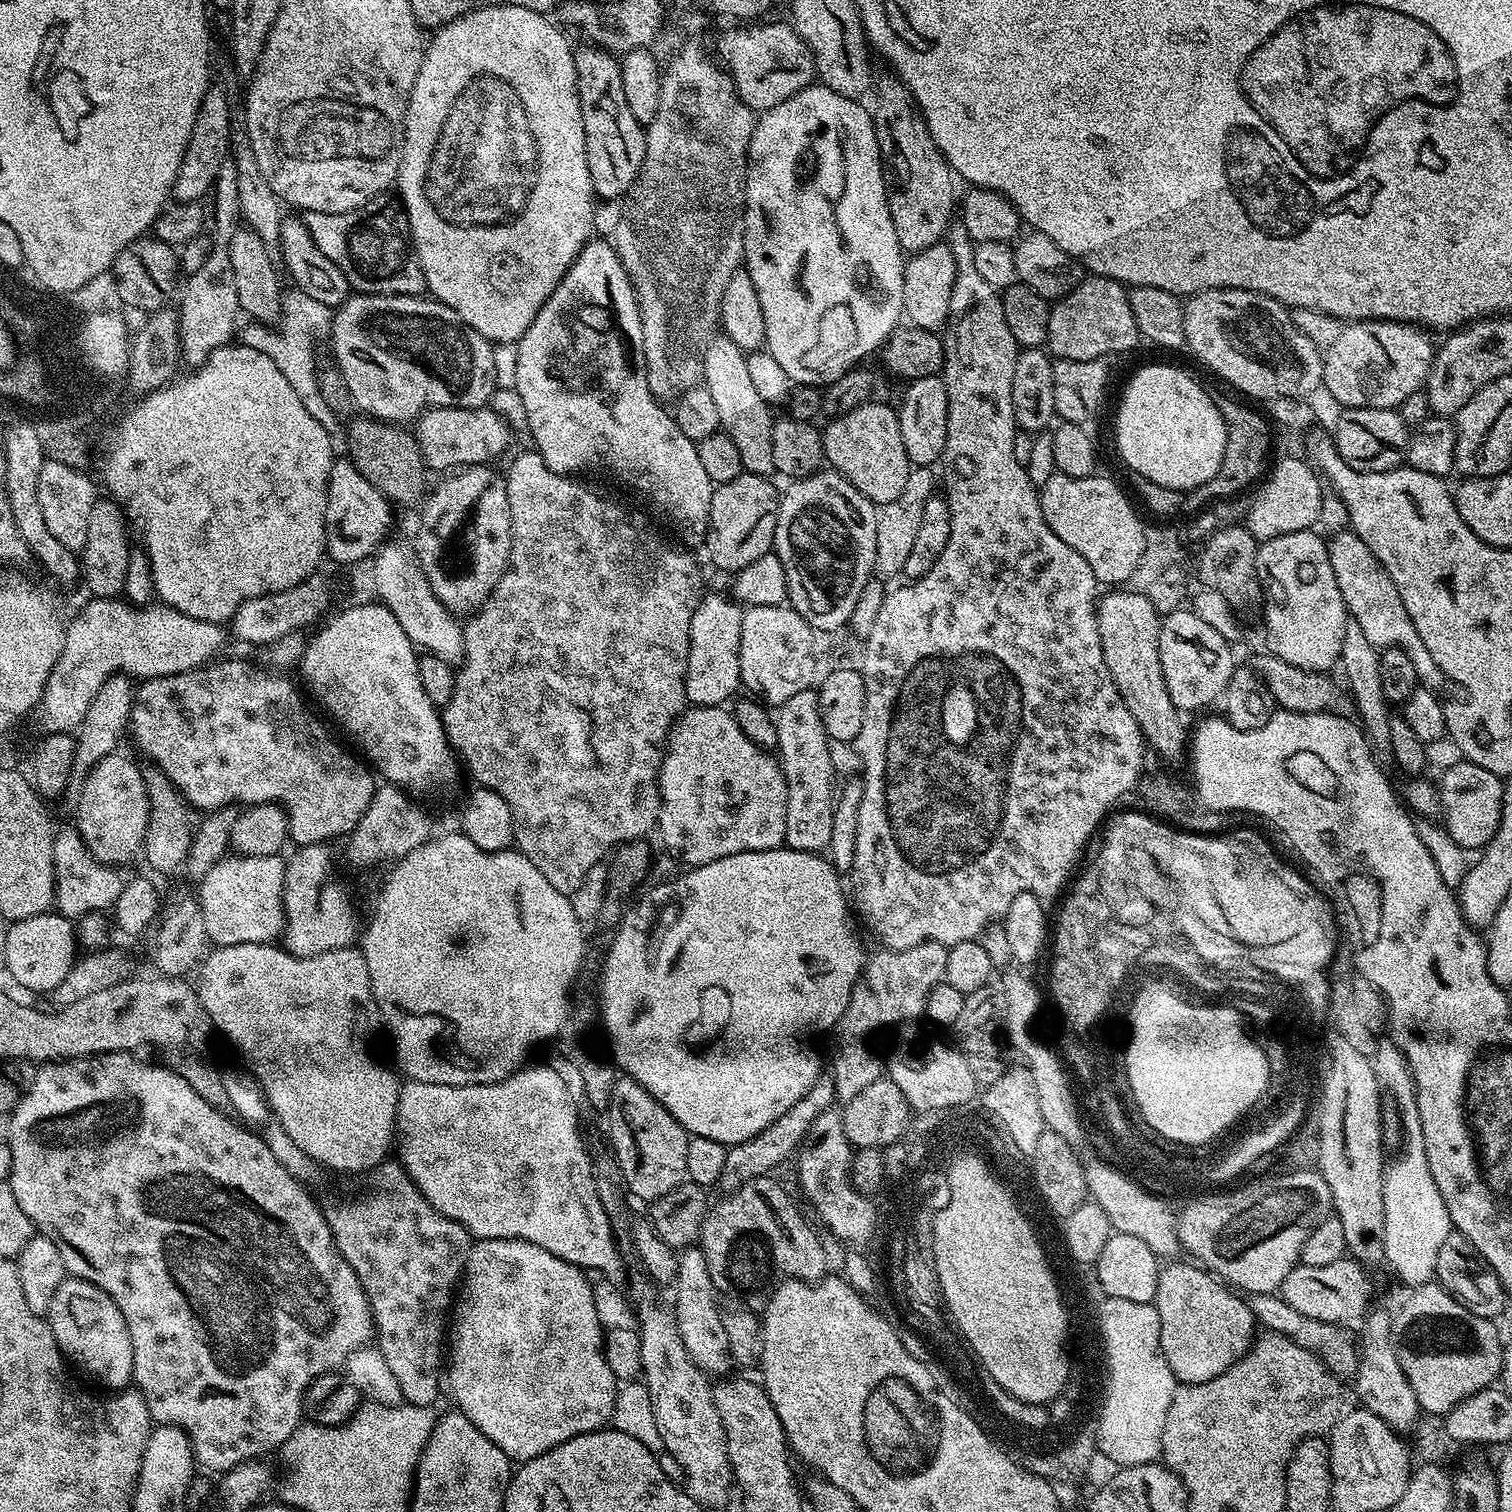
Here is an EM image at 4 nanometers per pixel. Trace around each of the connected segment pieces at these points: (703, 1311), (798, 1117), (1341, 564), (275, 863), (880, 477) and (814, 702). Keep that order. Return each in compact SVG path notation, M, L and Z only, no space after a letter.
M689 1246L679 1253L678 1274L672 1283L674 1292L674 1306L672 1313L678 1326L679 1336L691 1360L705 1375L725 1375L729 1366L732 1366L728 1338L722 1325L721 1309L718 1310L715 1300L718 1299L710 1278L706 1258L698 1246Z
M831 1079L817 1080L814 1086L810 1086L810 1090L805 1096L798 1102L794 1102L794 1106L790 1106L790 1110L786 1110L786 1114L782 1118L770 1122L770 1126L766 1126L766 1130L762 1130L754 1138L741 1144L733 1144L728 1148L726 1166L722 1170L719 1187L724 1188L725 1193L736 1192L742 1185L754 1178L775 1173L775 1168L783 1160L791 1161L794 1153L799 1149L800 1143L804 1140L804 1135L810 1130L814 1118L818 1118L818 1114L829 1111L833 1107L832 1100L836 1099L836 1088Z
M1340 530L1335 533L1333 540L1327 541L1330 554L1330 566L1334 566L1334 578L1338 578L1338 586L1342 590L1344 605L1348 607L1348 615L1362 626L1362 634L1370 638L1370 642L1377 649L1401 648L1410 654L1414 661L1414 670L1418 670L1421 685L1433 690L1440 690L1446 684L1446 677L1442 666L1434 662L1430 650L1426 650L1426 642L1422 642L1421 635L1406 614L1406 606L1402 606L1402 594L1398 594L1398 586L1390 578L1390 574L1374 558L1370 546L1358 538L1358 534L1351 530Z
M228 854L199 881L198 903L213 945L275 941L284 930L284 865L280 856Z
M869 402L849 412L839 413L835 418L829 419L832 421L829 422L828 429L826 427L823 429L822 435L825 461L840 475L845 476L858 491L866 494L866 498L870 498L873 504L883 506L894 502L894 498L898 498L898 494L902 494L910 465L906 446L902 446L902 430L897 409L893 405L891 408L888 404L876 403Z
M809 690L795 694L786 703L779 705L775 713L774 723L778 730L778 751L780 769L786 778L786 838L785 845L803 852L823 853L830 842L830 833L834 827L834 810L836 809L836 768L832 765L833 745L822 726L822 714L818 714L818 698L816 692Z

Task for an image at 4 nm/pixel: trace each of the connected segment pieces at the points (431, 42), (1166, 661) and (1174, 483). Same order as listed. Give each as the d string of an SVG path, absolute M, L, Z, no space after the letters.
M496 2L486 5L485 8L473 7L471 12L462 14L462 18L454 18L454 22L435 29L427 41L424 61L418 70L418 78L414 82L414 90L410 90L410 102L406 106L404 145L395 183L398 188L400 184L398 196L404 205L404 211L408 213L411 241L416 247L427 291L435 299L450 306L458 319L496 344L516 342L522 334L526 334L538 310L542 310L560 279L575 262L576 255L593 235L594 193L586 158L586 134L582 126L582 110L578 98L574 48L573 45L568 45L567 38L563 36L565 33L548 20L551 19L543 12L522 10L522 6L506 6L503 2Z
M1183 608L1163 617L1158 642L1162 676L1171 702L1181 713L1200 710L1223 697L1236 669L1231 648L1231 643L1214 626L1207 625L1191 609Z
M1148 364L1138 369L1129 378L1116 412L1116 448L1129 468L1128 472L1179 492L1189 493L1194 488L1201 488L1218 474L1226 454L1227 433L1228 427L1214 396L1212 400L1211 394L1190 373L1172 364Z

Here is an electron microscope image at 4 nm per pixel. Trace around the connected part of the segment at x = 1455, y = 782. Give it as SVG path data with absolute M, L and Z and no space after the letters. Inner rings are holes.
M1461 759L1460 764L1452 764L1438 779L1440 789L1440 816L1442 826L1466 850L1482 850L1500 829L1500 815L1502 814L1502 794L1504 793L1504 780L1494 775L1490 770L1482 770L1482 766L1471 764L1469 760Z

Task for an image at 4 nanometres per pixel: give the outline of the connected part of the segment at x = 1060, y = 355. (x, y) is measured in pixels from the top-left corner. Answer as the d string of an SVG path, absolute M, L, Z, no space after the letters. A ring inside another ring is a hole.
M1085 275L1070 294L1051 305L1050 326L1046 348L1056 360L1069 360L1070 362L1090 362L1112 358L1115 352L1128 352L1136 343L1141 343L1140 327L1134 318L1134 310L1130 306L1129 289L1119 280L1111 280L1105 276Z

